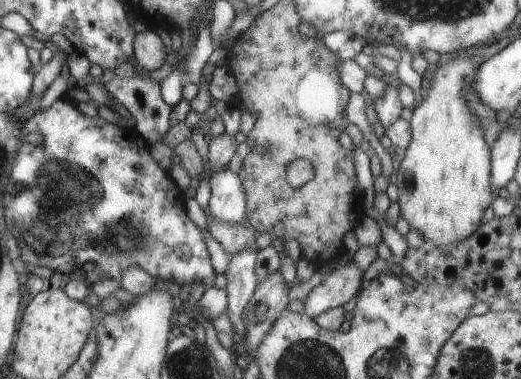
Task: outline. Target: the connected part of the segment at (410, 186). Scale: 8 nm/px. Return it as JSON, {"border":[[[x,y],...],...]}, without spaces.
{"border":[[[466,52],[448,60],[444,65],[437,65],[432,71],[430,80],[423,86],[420,104],[412,108],[410,117],[410,142],[406,146],[400,167],[396,170],[394,185],[398,188],[399,216],[416,230],[423,240],[430,240],[435,246],[458,245],[460,240],[468,238],[479,223],[483,212],[491,206],[490,194],[490,148],[484,141],[480,130],[480,115],[471,114],[465,105],[463,91],[472,87],[474,74],[478,70],[480,54]]]}

